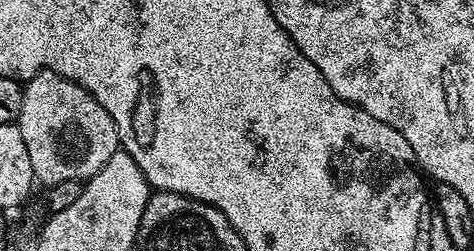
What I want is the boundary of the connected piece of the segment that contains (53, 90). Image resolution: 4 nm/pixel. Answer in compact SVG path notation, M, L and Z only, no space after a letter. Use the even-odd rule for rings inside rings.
M43 69L25 82L22 94L24 107L20 107L20 119L16 124L28 147L34 176L39 182L43 181L43 186L69 181L85 183L120 147L112 115L76 82Z

